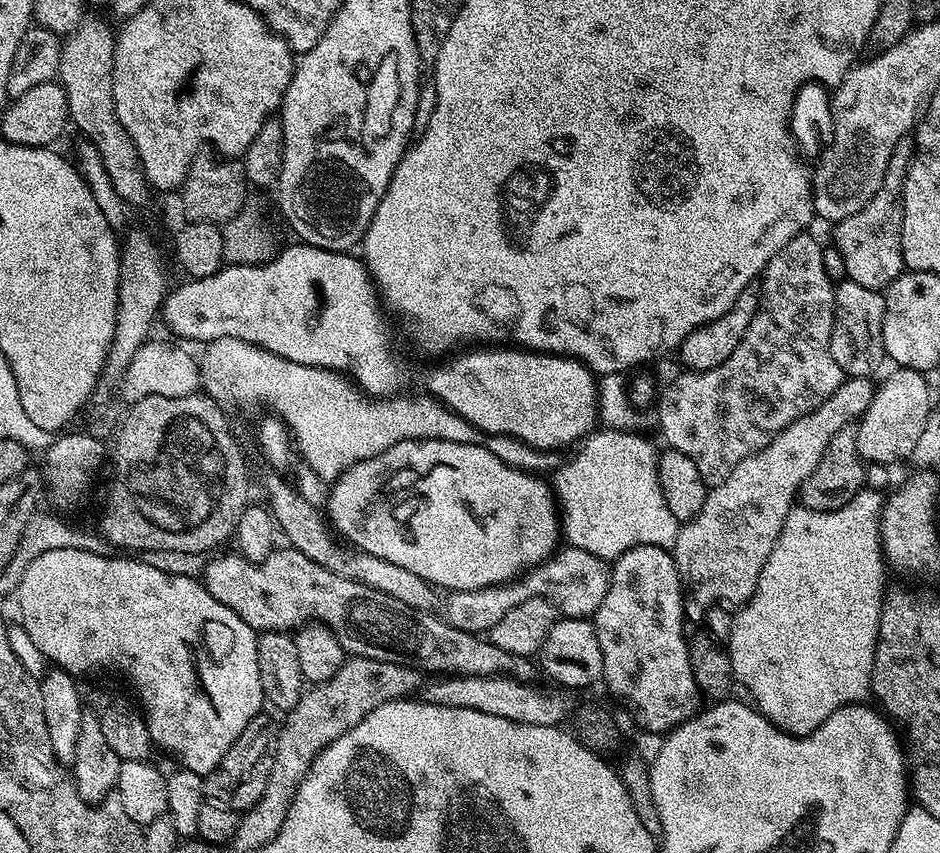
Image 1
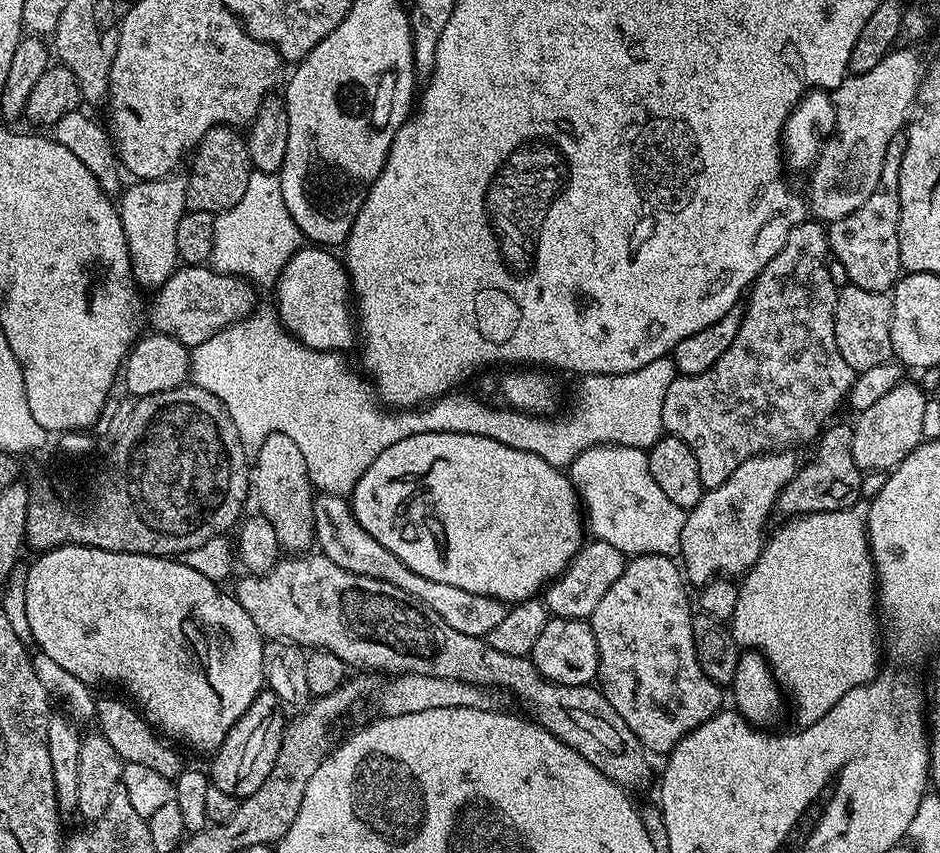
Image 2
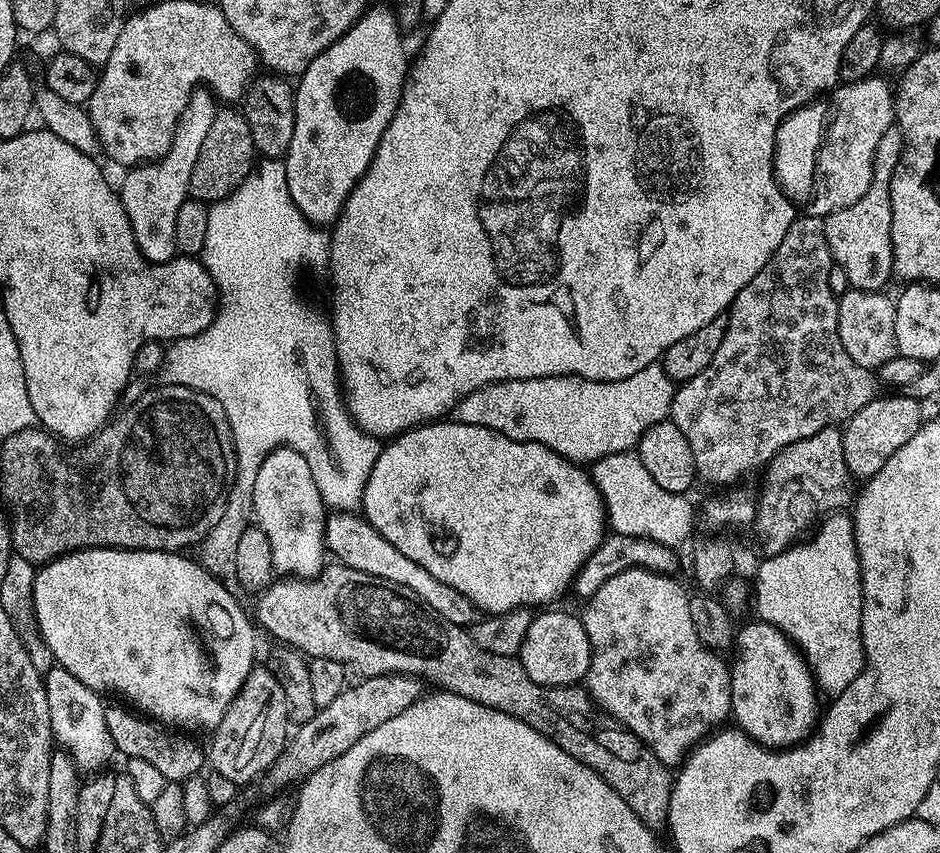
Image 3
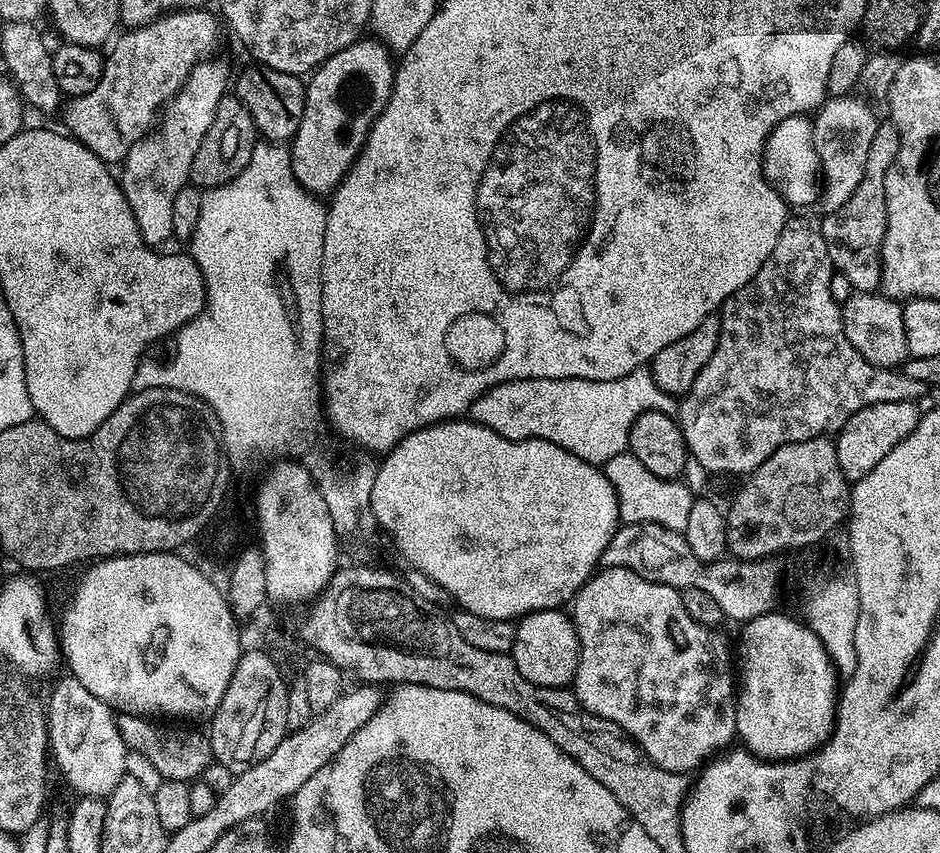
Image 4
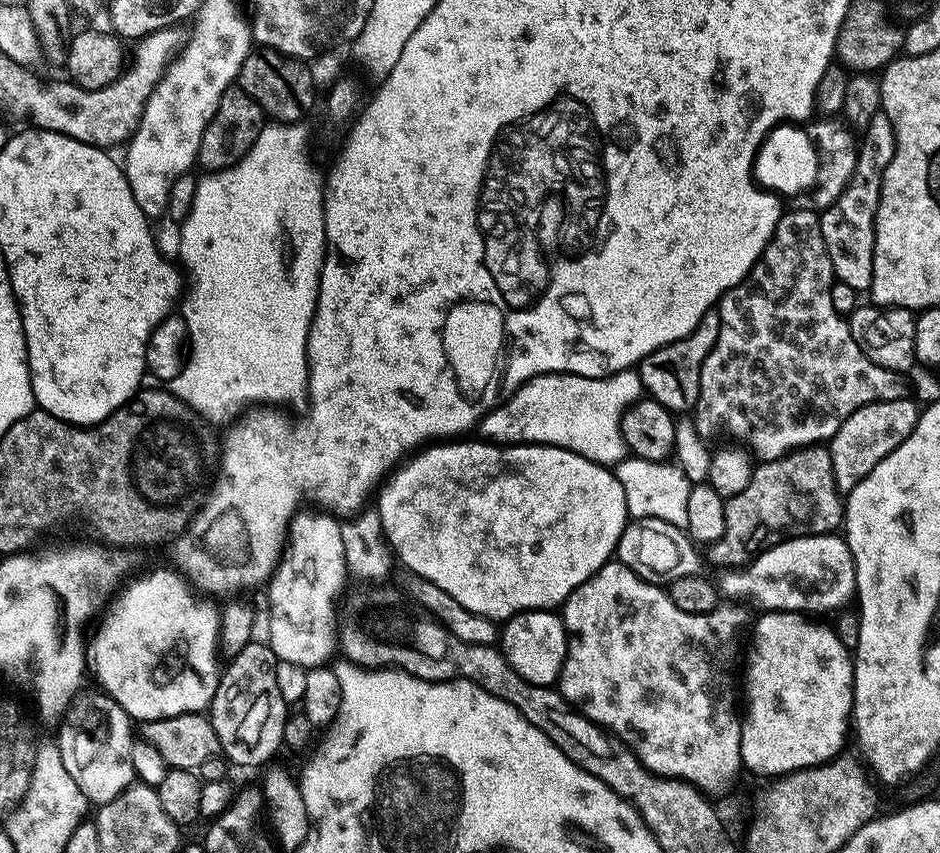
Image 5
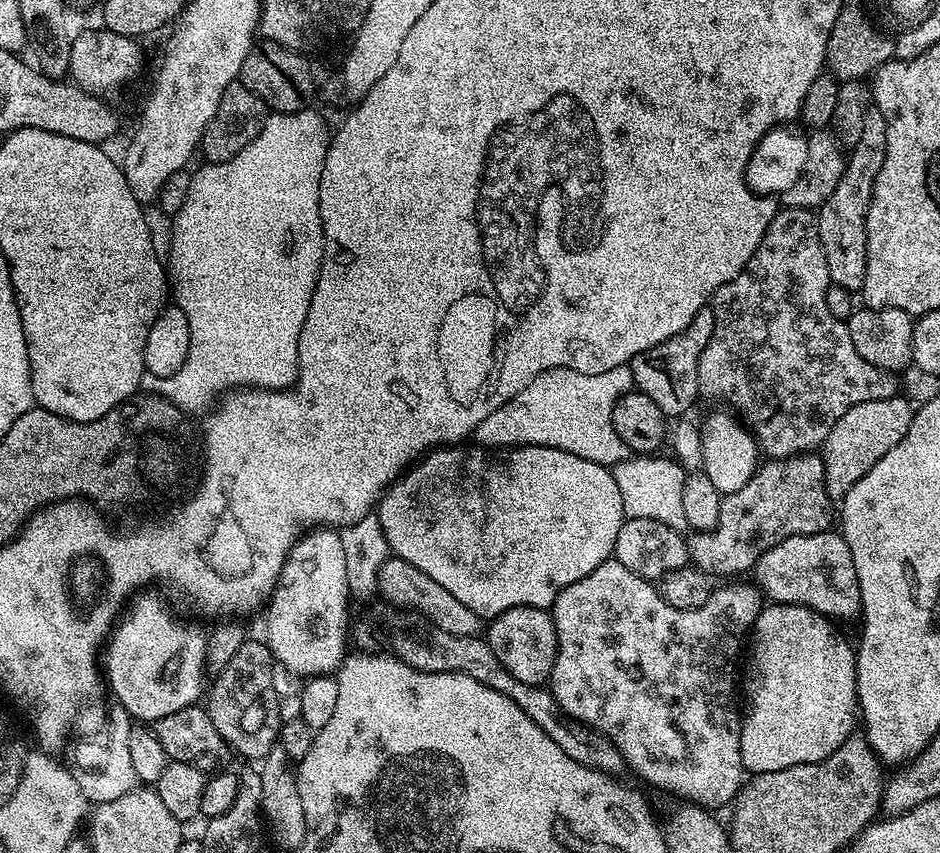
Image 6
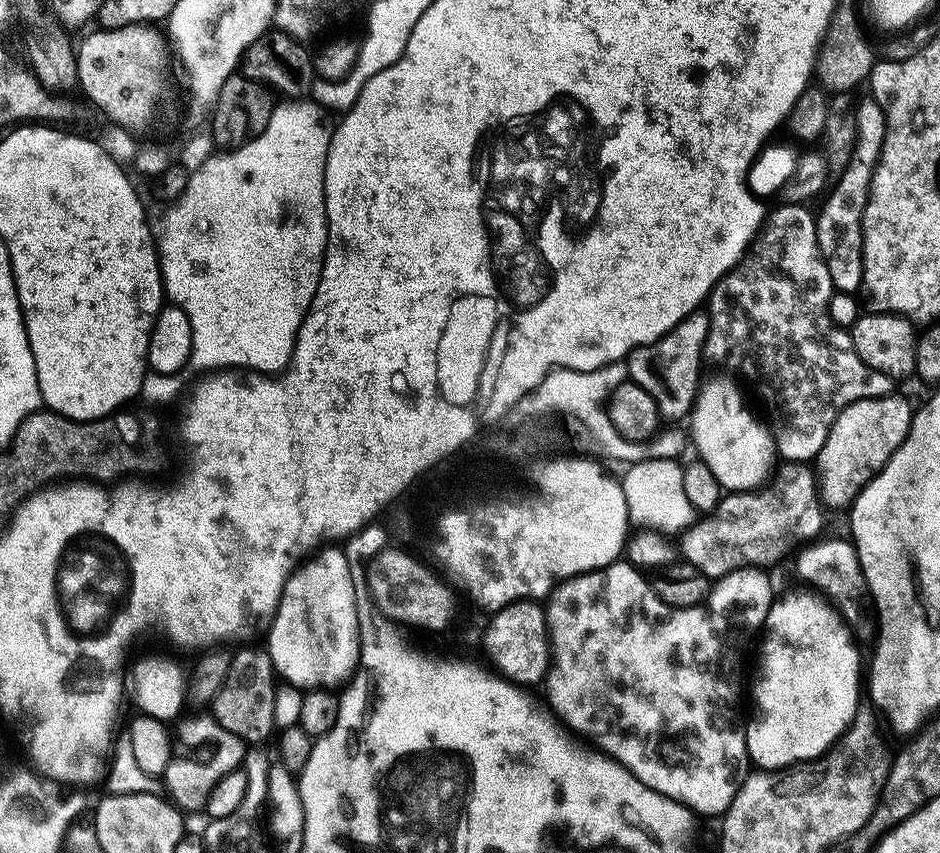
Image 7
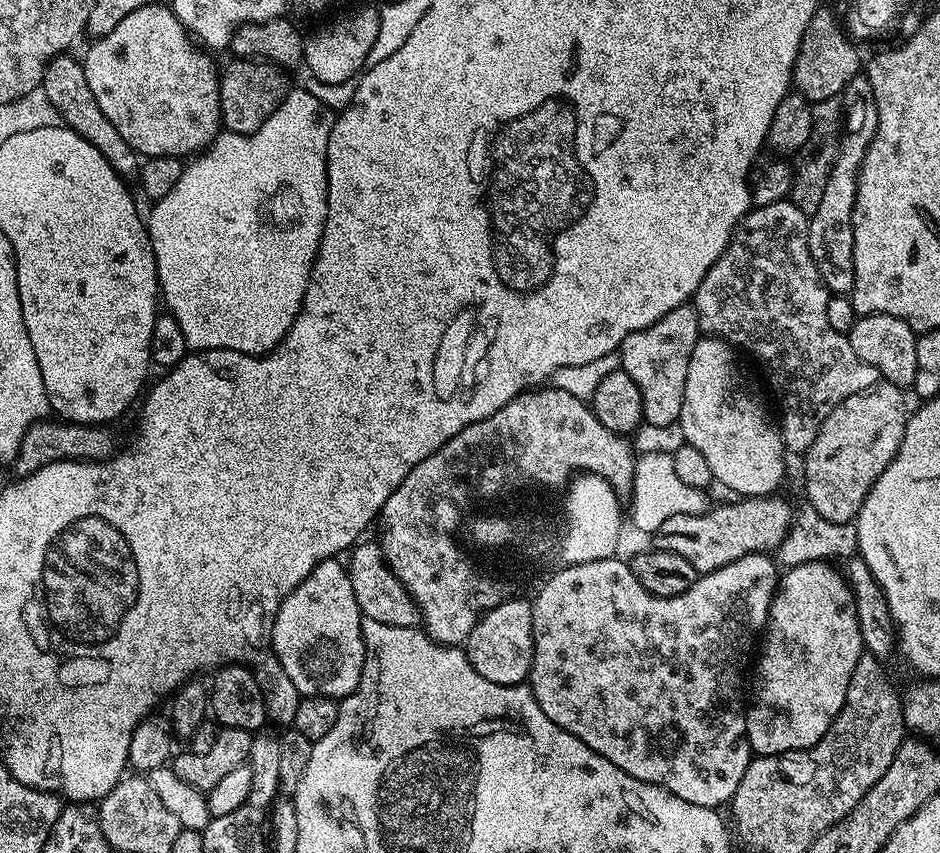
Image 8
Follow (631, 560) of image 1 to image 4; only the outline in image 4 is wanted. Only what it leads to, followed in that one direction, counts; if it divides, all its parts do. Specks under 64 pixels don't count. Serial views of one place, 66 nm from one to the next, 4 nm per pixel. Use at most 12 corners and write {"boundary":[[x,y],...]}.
{"boundary":[[625,568],[570,604],[570,688],[662,770],[737,739],[733,653]]}

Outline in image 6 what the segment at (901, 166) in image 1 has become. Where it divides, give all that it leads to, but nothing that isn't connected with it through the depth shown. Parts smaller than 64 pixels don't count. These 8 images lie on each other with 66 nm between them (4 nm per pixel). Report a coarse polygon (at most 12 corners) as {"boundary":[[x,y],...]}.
{"boundary":[[884,114],[864,115],[816,217],[828,279],[866,282],[866,220],[886,154]]}

